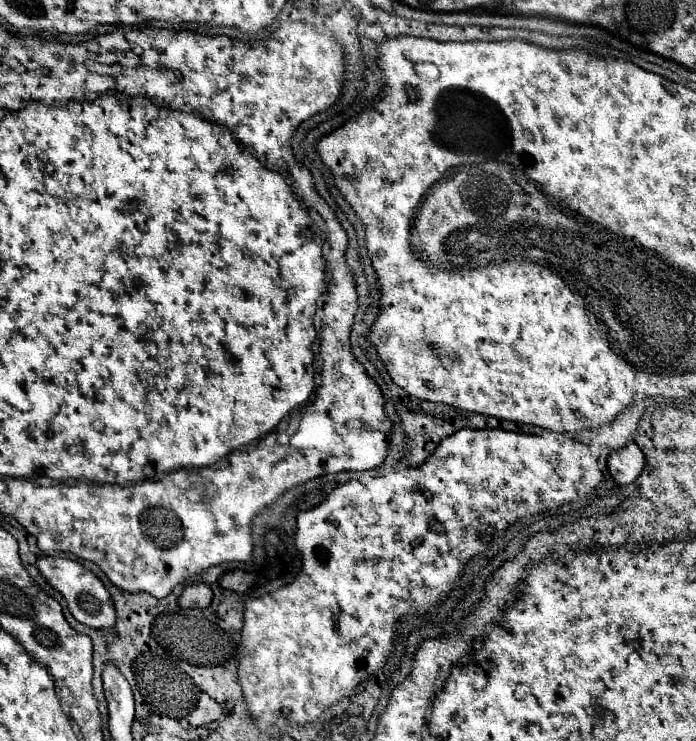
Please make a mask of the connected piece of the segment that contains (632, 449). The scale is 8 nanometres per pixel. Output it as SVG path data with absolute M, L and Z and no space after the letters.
M630 441L626 447L618 451L612 451L608 457L608 471L620 485L632 483L642 473L644 465L646 465L644 453L634 441Z

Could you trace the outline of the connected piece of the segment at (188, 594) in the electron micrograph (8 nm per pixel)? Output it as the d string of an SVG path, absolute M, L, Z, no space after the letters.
M194 583L194 585L188 585L178 603L182 609L190 609L190 607L208 607L212 601L212 589L206 585L206 583Z

